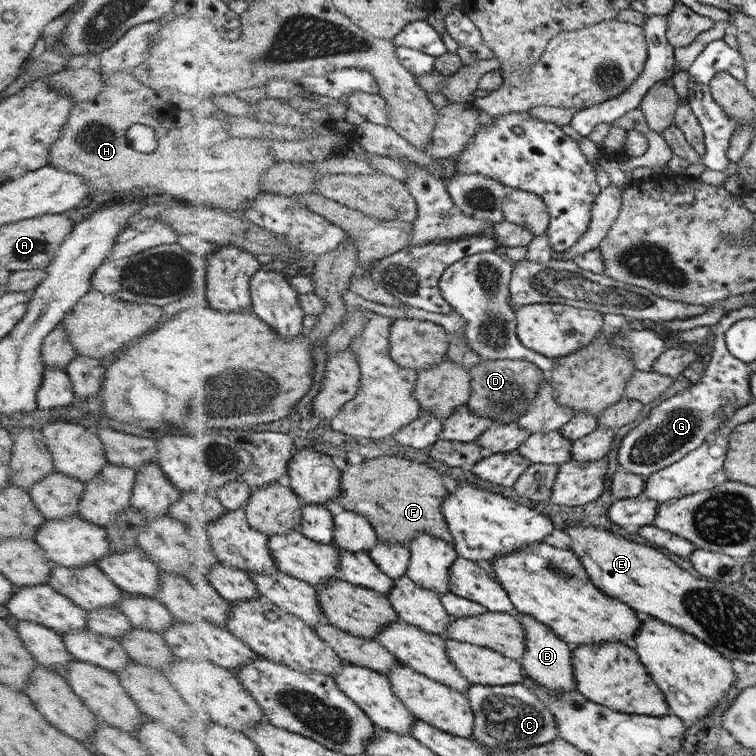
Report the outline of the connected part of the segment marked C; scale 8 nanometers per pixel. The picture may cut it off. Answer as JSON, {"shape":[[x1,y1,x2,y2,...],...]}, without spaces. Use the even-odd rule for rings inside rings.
{"shape":[[516,683,504,686,472,684,465,695,472,702,473,713,476,717,473,738,481,741,481,744,487,748,516,752,552,743,557,736,560,736,556,717,537,693,525,684]]}

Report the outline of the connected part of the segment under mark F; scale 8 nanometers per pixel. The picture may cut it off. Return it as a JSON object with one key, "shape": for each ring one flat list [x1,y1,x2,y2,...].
{"shape":[[382,454,380,458,359,464,348,463,343,470,343,494,336,502,345,510,368,517,380,540,390,545,412,546,414,539,422,533,434,534,453,545,453,536,442,513,442,501,449,493,436,468,420,460,408,460,406,456]]}

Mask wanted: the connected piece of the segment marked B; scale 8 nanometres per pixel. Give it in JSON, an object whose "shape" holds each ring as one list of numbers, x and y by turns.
{"shape":[[515,609,512,615,517,616,525,629,525,656,519,661,524,668,524,673,538,681,549,692,562,694,563,692,574,692,577,690,573,671,573,649,553,631,549,625,534,620,533,616,524,612,517,612]]}

